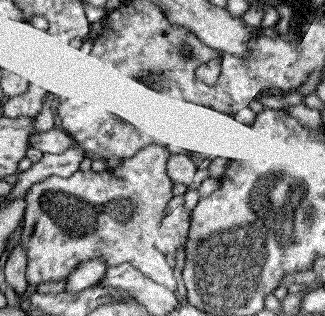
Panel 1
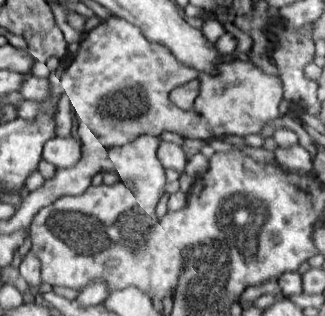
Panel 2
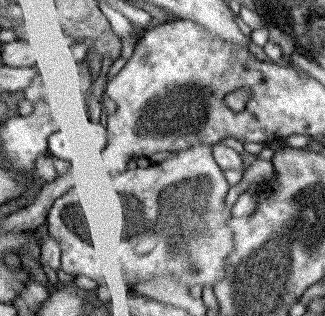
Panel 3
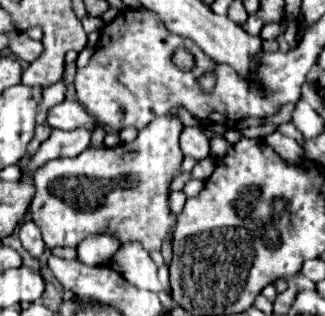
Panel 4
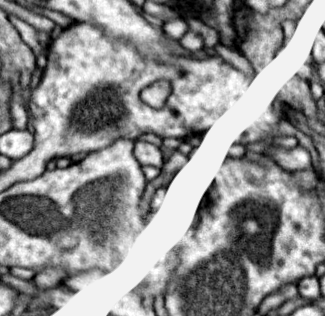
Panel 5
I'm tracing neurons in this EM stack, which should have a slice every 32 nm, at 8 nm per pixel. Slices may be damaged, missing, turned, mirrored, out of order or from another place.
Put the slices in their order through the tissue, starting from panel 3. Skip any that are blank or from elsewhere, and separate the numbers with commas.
3, 5, 2, 1, 4

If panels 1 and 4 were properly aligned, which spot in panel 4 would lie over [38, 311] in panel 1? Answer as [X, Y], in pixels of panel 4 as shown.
[53, 274]

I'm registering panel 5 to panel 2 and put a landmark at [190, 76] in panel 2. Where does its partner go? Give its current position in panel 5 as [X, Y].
[159, 74]

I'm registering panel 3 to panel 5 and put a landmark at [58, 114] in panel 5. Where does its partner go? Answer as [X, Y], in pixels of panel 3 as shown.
[129, 111]

